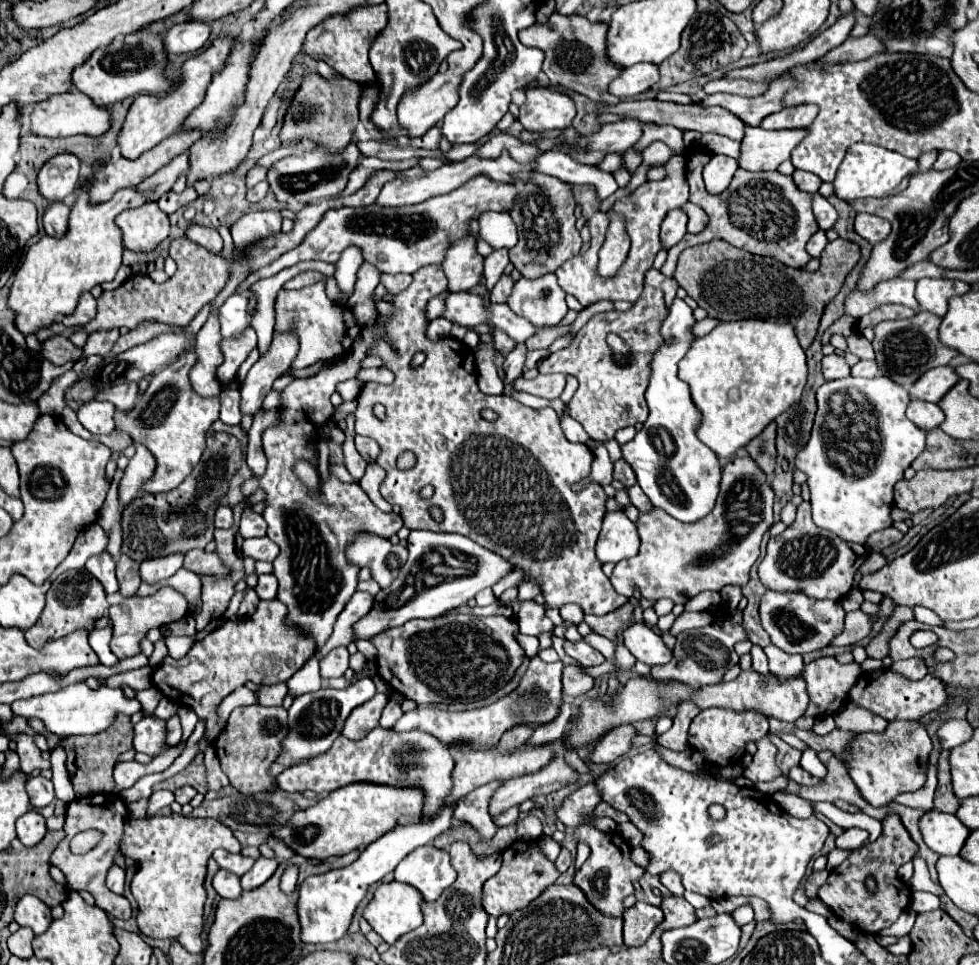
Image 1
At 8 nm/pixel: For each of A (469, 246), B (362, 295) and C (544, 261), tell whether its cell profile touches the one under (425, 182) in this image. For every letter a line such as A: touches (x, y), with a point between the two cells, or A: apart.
A: apart
B: touches (446, 193)
C: touches (528, 177)

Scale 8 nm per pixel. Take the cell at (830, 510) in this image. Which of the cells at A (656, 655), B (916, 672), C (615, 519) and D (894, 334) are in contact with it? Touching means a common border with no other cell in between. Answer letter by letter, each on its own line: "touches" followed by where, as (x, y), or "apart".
A: apart
B: apart
C: apart
D: touches (893, 380)

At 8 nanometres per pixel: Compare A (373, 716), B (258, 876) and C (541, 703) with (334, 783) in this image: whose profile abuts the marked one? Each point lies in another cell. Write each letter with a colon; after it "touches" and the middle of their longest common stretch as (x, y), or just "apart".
A: touches (359, 738)
B: apart
C: touches (420, 730)

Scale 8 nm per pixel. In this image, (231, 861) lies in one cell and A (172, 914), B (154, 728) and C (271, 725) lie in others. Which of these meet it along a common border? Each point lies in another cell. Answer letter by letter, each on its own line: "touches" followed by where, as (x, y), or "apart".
A: touches (226, 850)
B: apart
C: apart

